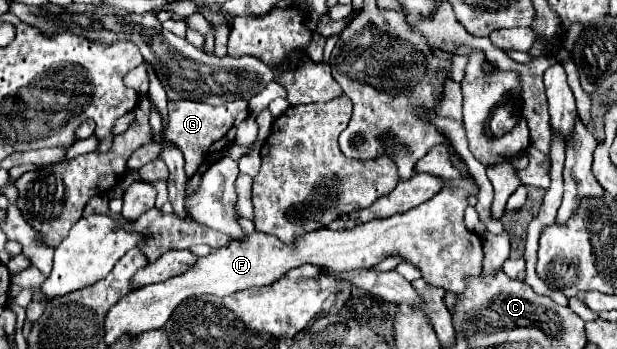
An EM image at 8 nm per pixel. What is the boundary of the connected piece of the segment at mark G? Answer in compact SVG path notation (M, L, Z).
M235 99L225 105L207 105L199 101L169 101L169 127L165 131L167 139L175 141L185 155L185 175L191 177L207 155L213 151L223 151L233 143L233 131L239 123L247 119L247 101Z

